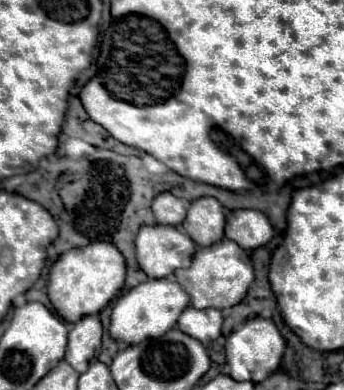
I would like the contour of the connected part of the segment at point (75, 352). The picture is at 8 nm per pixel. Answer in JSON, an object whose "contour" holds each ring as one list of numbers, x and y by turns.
{"contour":[[85,316,83,320,73,324,69,332,65,360,77,372,85,372,89,368,89,362,93,362,99,356,101,334,103,334,103,326,99,322,99,316]]}

